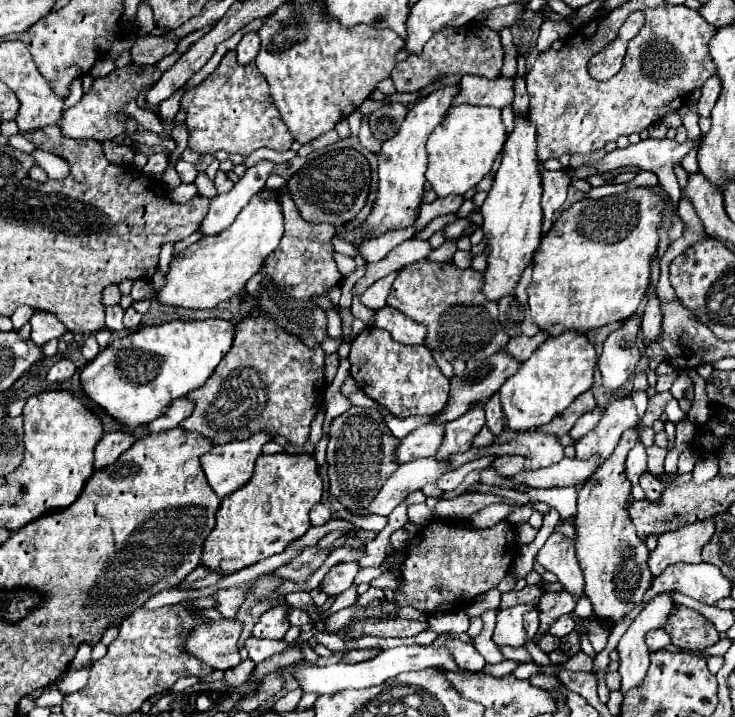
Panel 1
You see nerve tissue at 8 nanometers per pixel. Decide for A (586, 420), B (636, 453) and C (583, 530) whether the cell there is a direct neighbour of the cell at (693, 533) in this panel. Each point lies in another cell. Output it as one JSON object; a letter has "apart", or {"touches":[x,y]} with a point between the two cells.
{"A":"apart","B":"apart","C":{"touches":[648,566]}}

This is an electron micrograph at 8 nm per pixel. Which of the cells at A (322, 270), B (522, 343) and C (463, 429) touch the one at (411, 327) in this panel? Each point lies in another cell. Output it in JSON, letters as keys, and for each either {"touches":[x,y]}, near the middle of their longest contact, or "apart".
{"A":"apart","B":"apart","C":"apart"}

